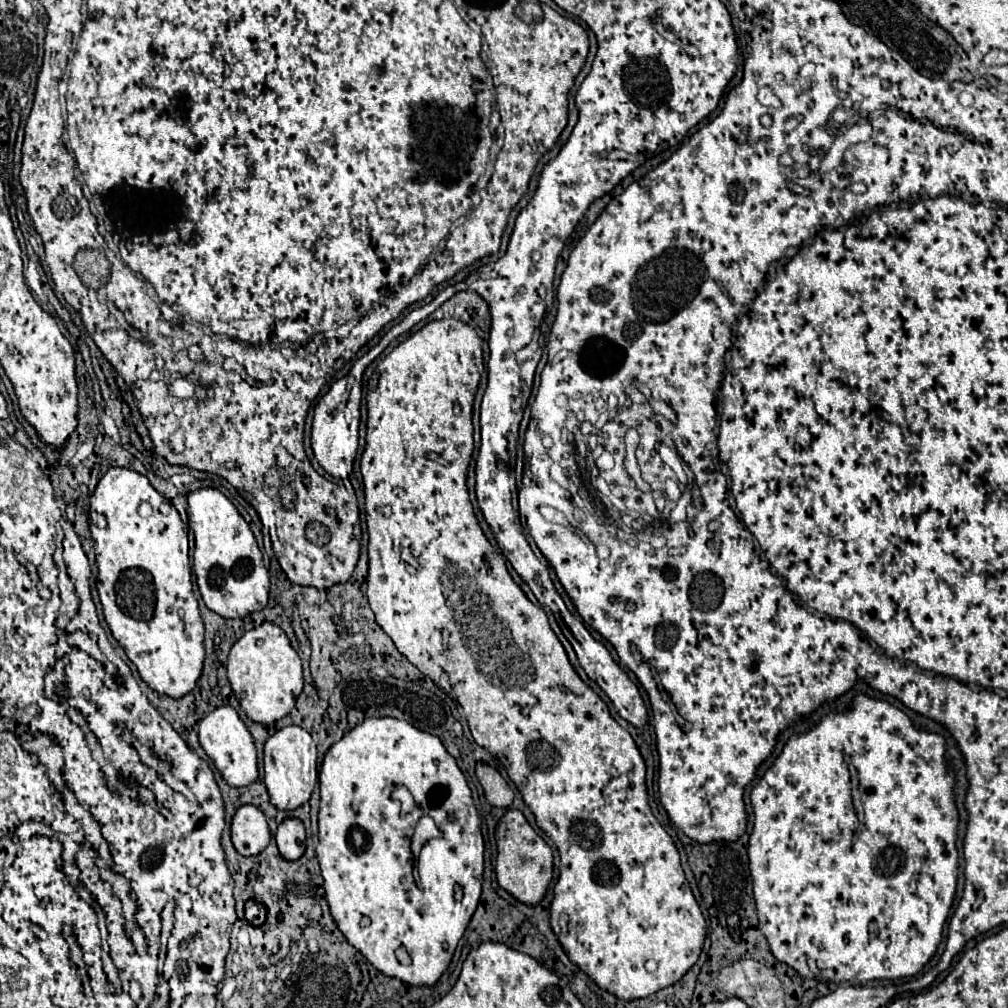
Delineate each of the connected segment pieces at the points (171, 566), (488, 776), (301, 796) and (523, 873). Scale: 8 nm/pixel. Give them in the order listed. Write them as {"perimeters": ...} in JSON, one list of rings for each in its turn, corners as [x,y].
{"perimeters":[[[[109,468],[90,496],[89,524],[99,566],[97,590],[113,638],[125,648],[129,660],[153,690],[179,698],[191,692],[201,676],[205,630],[193,594],[187,527],[175,508],[169,514],[159,512],[163,502],[165,498],[143,474],[127,468]]],[[[477,764],[475,774],[485,790],[485,798],[489,804],[499,806],[499,808],[507,808],[513,802],[513,790],[509,788],[507,780],[489,764]]],[[[287,726],[275,732],[267,742],[265,742],[265,786],[269,790],[271,802],[279,810],[295,810],[309,802],[313,788],[317,784],[317,746],[311,738],[311,734],[301,728],[301,726]]],[[[509,810],[495,828],[497,838],[497,864],[495,864],[495,876],[497,884],[507,890],[513,898],[527,906],[537,906],[547,888],[553,880],[553,852],[551,848],[541,840],[541,836],[529,826],[525,816],[519,810]]]]}

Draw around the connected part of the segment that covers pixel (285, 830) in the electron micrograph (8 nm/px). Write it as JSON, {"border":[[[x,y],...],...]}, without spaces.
{"border":[[[285,818],[275,834],[279,852],[285,860],[299,860],[305,852],[305,826],[299,818]]]}

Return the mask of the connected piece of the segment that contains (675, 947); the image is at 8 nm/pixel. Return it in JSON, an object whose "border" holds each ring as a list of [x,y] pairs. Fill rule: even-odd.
{"border":[[[453,318],[447,320],[435,320],[425,324],[419,332],[409,336],[405,342],[401,342],[389,356],[385,356],[379,366],[379,384],[375,392],[367,394],[367,418],[366,446],[361,456],[361,474],[365,484],[365,508],[367,508],[367,532],[369,532],[369,576],[367,576],[367,596],[371,610],[375,612],[377,622],[381,628],[389,634],[397,650],[413,664],[417,666],[425,676],[429,676],[435,684],[439,684],[441,676],[447,674],[453,696],[457,704],[461,706],[461,714],[467,718],[467,724],[471,728],[473,740],[491,752],[507,770],[509,778],[515,782],[517,790],[521,792],[525,804],[535,814],[537,826],[555,842],[559,856],[561,856],[561,868],[559,868],[559,880],[553,888],[553,902],[551,902],[551,928],[557,934],[563,950],[569,954],[569,958],[589,976],[593,982],[615,994],[623,1000],[633,998],[645,998],[655,994],[661,988],[667,988],[683,978],[683,974],[697,962],[703,942],[705,942],[705,918],[703,912],[687,884],[687,878],[683,874],[679,852],[671,840],[671,836],[663,830],[663,826],[657,822],[657,818],[651,812],[648,802],[646,787],[646,766],[627,730],[623,730],[613,718],[607,708],[607,704],[579,678],[579,674],[573,670],[567,652],[555,632],[549,626],[547,614],[543,608],[535,606],[525,592],[513,582],[511,574],[507,572],[505,560],[499,558],[497,550],[491,546],[491,542],[485,538],[473,506],[469,502],[467,494],[467,468],[473,454],[473,398],[477,392],[479,376],[483,372],[483,350],[481,350],[481,338],[477,332]],[[561,914],[569,916],[567,930],[563,932],[559,920]],[[655,960],[657,972],[647,972],[645,962]]]}

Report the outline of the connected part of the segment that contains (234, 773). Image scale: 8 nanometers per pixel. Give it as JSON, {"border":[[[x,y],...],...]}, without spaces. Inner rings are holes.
{"border":[[[219,706],[211,710],[201,722],[199,722],[199,742],[203,750],[209,754],[217,770],[223,774],[227,784],[231,786],[249,786],[257,780],[257,748],[253,742],[251,732],[247,730],[245,722],[239,718],[237,710],[233,706]]]}

